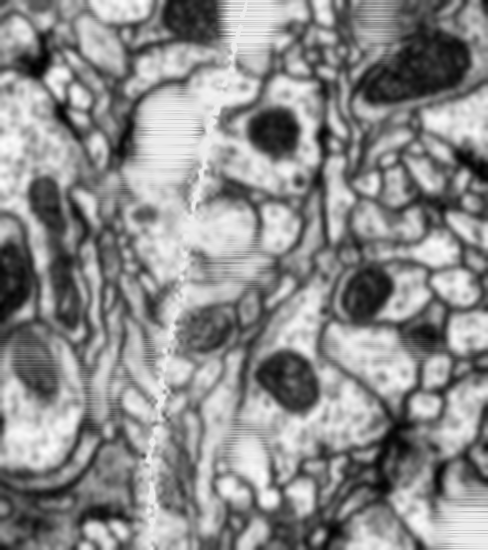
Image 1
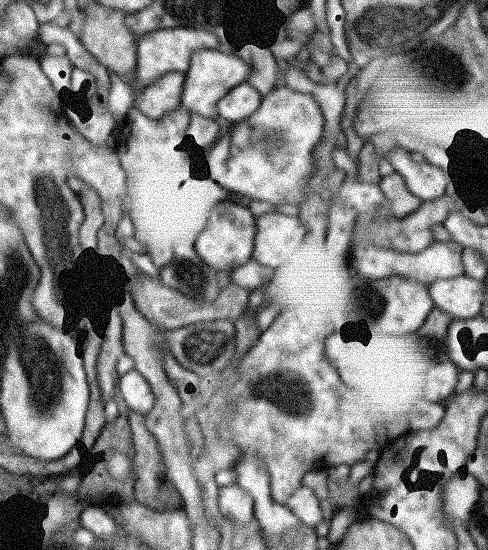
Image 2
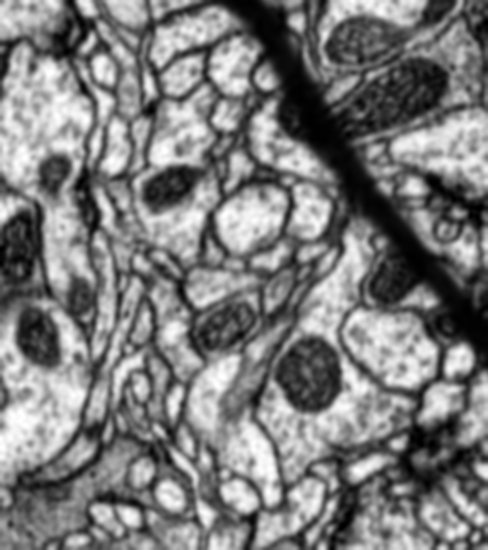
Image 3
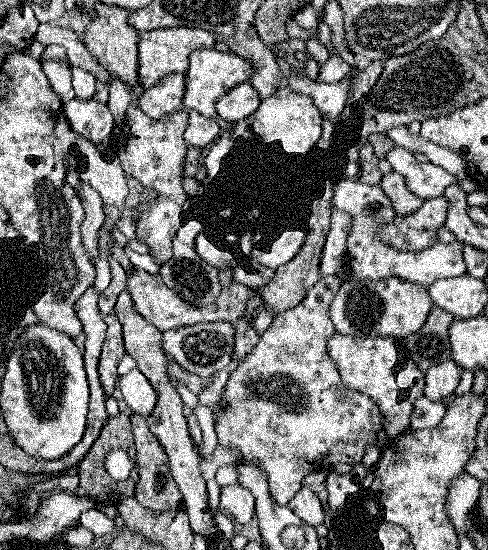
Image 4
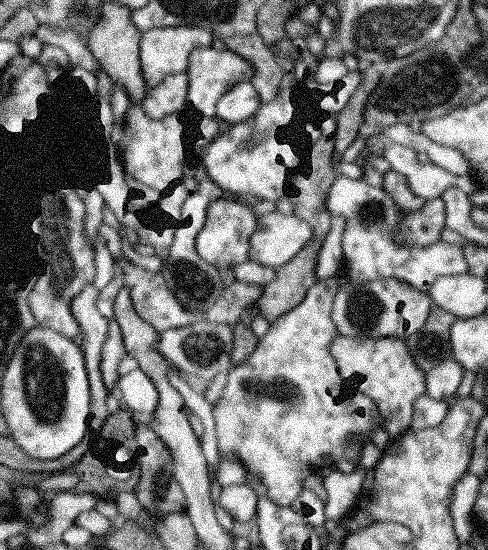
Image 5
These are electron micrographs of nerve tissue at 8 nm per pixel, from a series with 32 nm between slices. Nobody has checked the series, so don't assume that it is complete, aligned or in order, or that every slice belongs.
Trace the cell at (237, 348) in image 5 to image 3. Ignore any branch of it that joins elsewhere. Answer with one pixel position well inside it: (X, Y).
(278, 288)

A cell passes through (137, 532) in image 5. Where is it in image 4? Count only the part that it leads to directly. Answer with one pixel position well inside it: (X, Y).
(130, 548)

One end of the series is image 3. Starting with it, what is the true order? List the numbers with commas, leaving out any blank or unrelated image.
3, 1, 2, 4, 5

